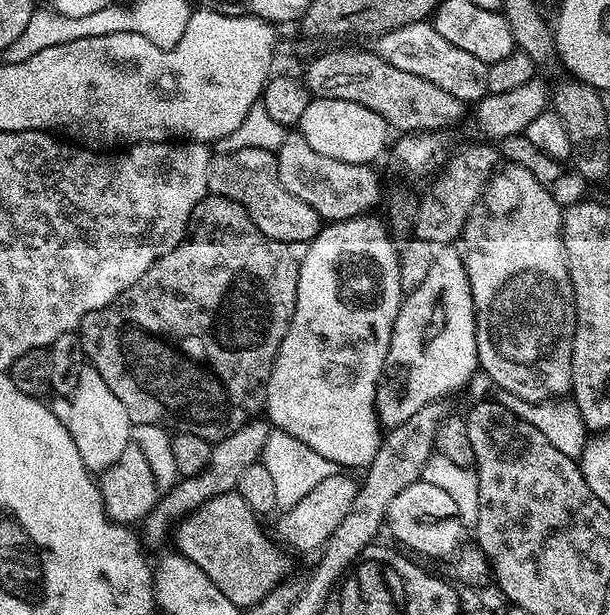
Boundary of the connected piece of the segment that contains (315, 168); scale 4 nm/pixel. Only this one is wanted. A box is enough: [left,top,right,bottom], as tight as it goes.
[275,130,380,221]

